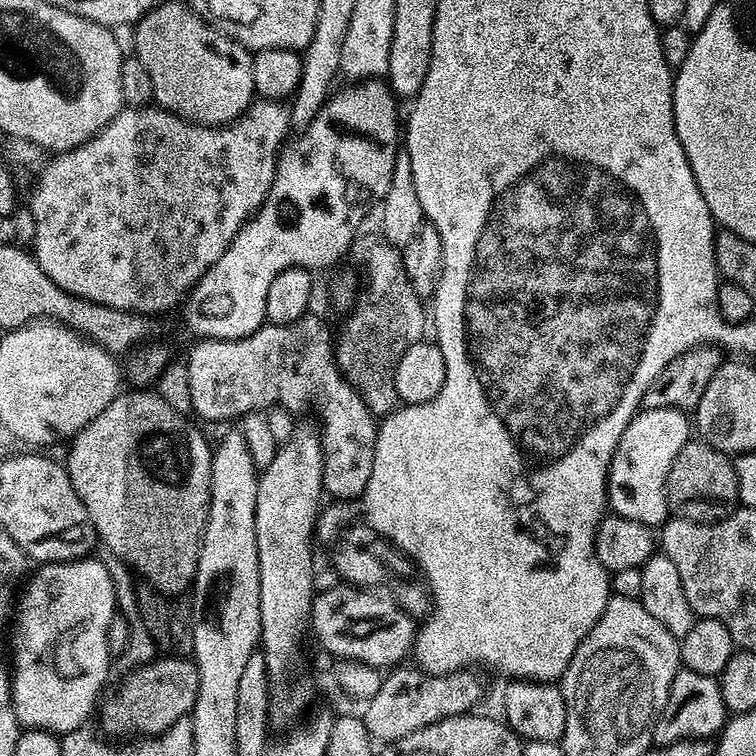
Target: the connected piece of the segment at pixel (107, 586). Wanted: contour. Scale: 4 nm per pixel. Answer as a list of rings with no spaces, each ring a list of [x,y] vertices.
[[[85,558],[82,560],[67,560],[66,562],[54,562],[53,564],[41,563],[36,573],[27,577],[22,591],[14,604],[14,615],[10,620],[10,633],[12,632],[12,656],[10,655],[10,675],[12,678],[12,705],[16,720],[21,729],[37,728],[43,732],[55,732],[63,734],[72,732],[76,728],[84,728],[87,720],[93,719],[98,708],[98,701],[105,691],[104,683],[108,680],[108,651],[107,636],[110,630],[111,620],[118,614],[116,595],[114,594],[114,582],[110,578],[110,570],[106,570],[103,559]]]

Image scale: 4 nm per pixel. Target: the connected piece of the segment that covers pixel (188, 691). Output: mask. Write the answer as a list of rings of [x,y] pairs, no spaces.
[[[164,654],[131,669],[113,696],[105,695],[98,708],[100,728],[108,738],[151,738],[161,736],[174,722],[189,715],[198,698],[198,670],[191,659]]]

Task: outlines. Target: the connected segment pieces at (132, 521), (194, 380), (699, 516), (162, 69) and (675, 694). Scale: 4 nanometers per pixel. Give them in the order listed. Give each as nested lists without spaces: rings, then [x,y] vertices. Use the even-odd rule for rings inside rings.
[[[121,391],[93,421],[90,421],[84,429],[71,438],[72,449],[68,452],[68,460],[66,459],[68,477],[70,482],[74,482],[74,490],[78,490],[78,498],[82,498],[82,506],[86,506],[86,514],[90,514],[90,522],[94,526],[99,543],[101,545],[105,544],[103,547],[107,551],[118,554],[118,558],[122,558],[122,562],[127,564],[141,581],[157,588],[165,596],[176,598],[191,589],[192,580],[196,576],[200,539],[208,521],[208,507],[210,506],[212,448],[210,447],[210,440],[208,444],[207,438],[188,421],[189,417],[183,412],[174,410],[174,406],[162,402],[162,398],[157,396],[155,391],[132,391],[136,392]]]
[[[309,314],[289,324],[265,323],[264,327],[256,328],[254,334],[237,340],[197,339],[196,345],[186,355],[186,366],[190,370],[192,412],[204,420],[235,421],[247,412],[262,412],[277,406],[300,414],[303,408],[316,404],[315,419],[322,442],[324,491],[332,500],[356,502],[363,497],[370,482],[378,420],[340,372],[336,365],[333,329],[331,332],[320,319],[319,315]]]
[[[689,438],[686,446],[678,450],[678,458],[674,458],[674,466],[670,466],[670,474],[666,478],[669,509],[675,515],[703,524],[712,524],[736,511],[740,499],[732,461],[729,453],[719,452],[702,439]]]
[[[161,2],[154,10],[150,10],[135,25],[136,52],[135,59],[146,66],[146,74],[150,74],[152,100],[167,112],[190,120],[194,124],[229,124],[234,118],[242,115],[256,96],[254,74],[252,73],[253,53],[242,44],[237,44],[231,36],[215,29],[203,18],[196,15],[187,3],[168,4]]]
[[[681,667],[680,671],[674,674],[674,682],[670,682],[666,706],[660,711],[660,718],[651,729],[651,734],[657,745],[683,740],[706,740],[715,737],[729,719],[726,702],[722,702],[719,679]]]

